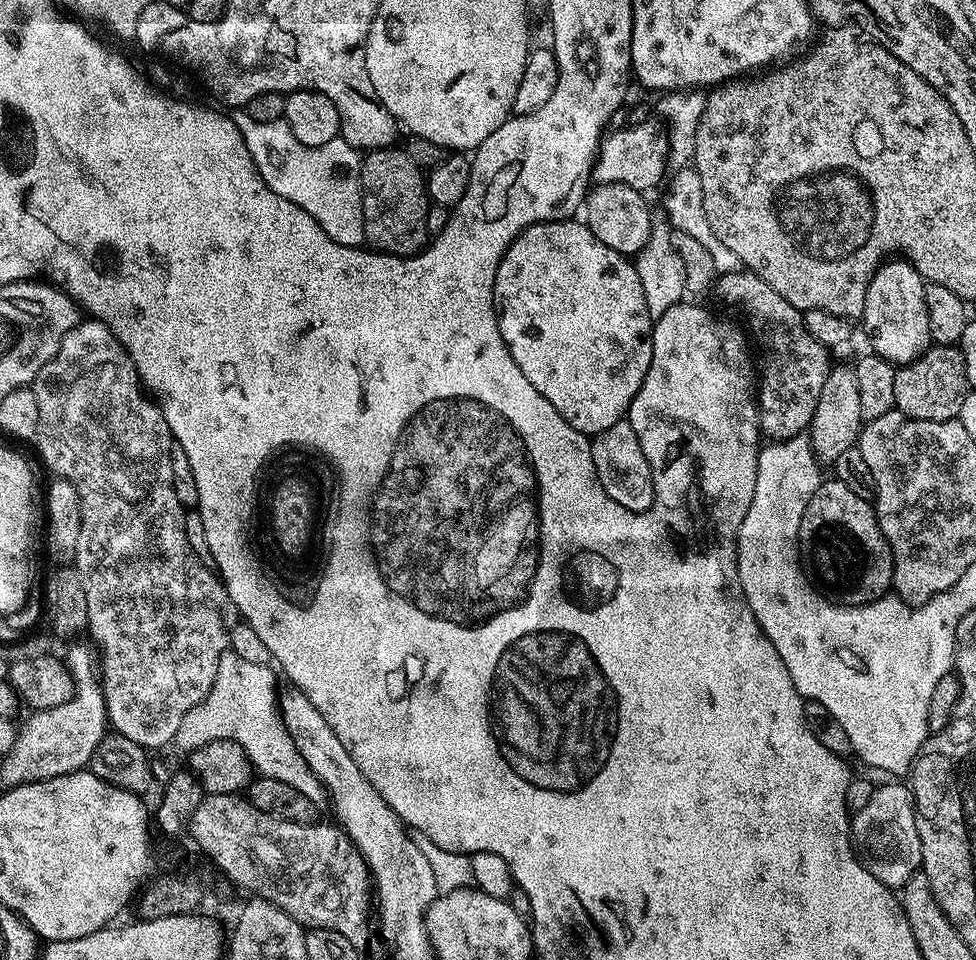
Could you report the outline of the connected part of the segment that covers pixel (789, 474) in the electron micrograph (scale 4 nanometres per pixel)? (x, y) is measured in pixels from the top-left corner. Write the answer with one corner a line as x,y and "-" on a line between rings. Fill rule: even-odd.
807,435
791,436
788,440
768,442
761,447
758,458
758,474
754,482
754,498
750,502
750,510
746,510
746,518
742,518
742,526
738,530
738,538
736,539
736,565
740,571
740,585
754,618
762,626
766,638
770,638
770,642
774,642
774,650
778,650
778,658
782,658
782,662
786,662
786,670
790,670
790,682
794,682
798,694
803,696
805,701
823,706
836,719
838,726
842,726
842,730
846,730
846,738
850,738
850,746
855,759
860,759
862,763
869,764
870,767
877,768
880,772
893,772
896,775
893,777
900,778
903,777
900,776
903,772
905,775
911,769
921,748
924,747
924,741
930,735
928,730
930,698
934,694
934,686
938,686
941,678
953,671
956,658
956,632
932,632
932,628
912,628
912,620
908,618
909,605
901,603
896,598
875,600
869,604
842,605
833,602
827,595
818,591
817,585
810,579
802,559
800,527
802,526
802,518
806,514
806,506
810,506
810,498
814,498
814,494
822,482
820,469
822,469
822,464
817,459
816,452

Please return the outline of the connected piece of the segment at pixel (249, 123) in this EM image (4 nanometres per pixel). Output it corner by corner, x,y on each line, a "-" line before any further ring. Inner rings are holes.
244,110
233,111
231,118
246,142
246,150
250,150
250,158
254,158
258,174
274,194
306,210
334,242
345,244
347,248
365,243
360,185
362,156
357,148
339,138
322,146
302,146
302,142
294,138
294,130
290,130
282,118
258,122

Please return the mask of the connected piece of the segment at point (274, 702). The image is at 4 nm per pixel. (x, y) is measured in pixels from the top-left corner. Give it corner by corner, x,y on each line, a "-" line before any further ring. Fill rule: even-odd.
230,650
223,652
214,674
214,686
210,686
204,701
194,706
186,718
182,718
182,726
178,726
174,741
175,747
180,747
184,754
190,754
215,740
238,742
259,775
286,782
286,786
294,786
294,790
298,790
298,794
302,794
313,806
320,806
326,800
324,787
306,766
294,742
288,737
286,726
280,721
275,675
277,673
267,664
257,666
255,662
238,658
238,654

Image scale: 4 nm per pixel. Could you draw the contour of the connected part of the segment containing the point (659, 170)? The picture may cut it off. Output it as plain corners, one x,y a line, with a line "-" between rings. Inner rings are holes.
647,123
633,124
617,132
608,132
601,139
600,149
597,152
596,161
592,167
592,180
596,184
626,185
632,189
648,192
650,188
654,187
661,180
666,166
668,167
670,140
665,133
663,136
658,129
648,127

